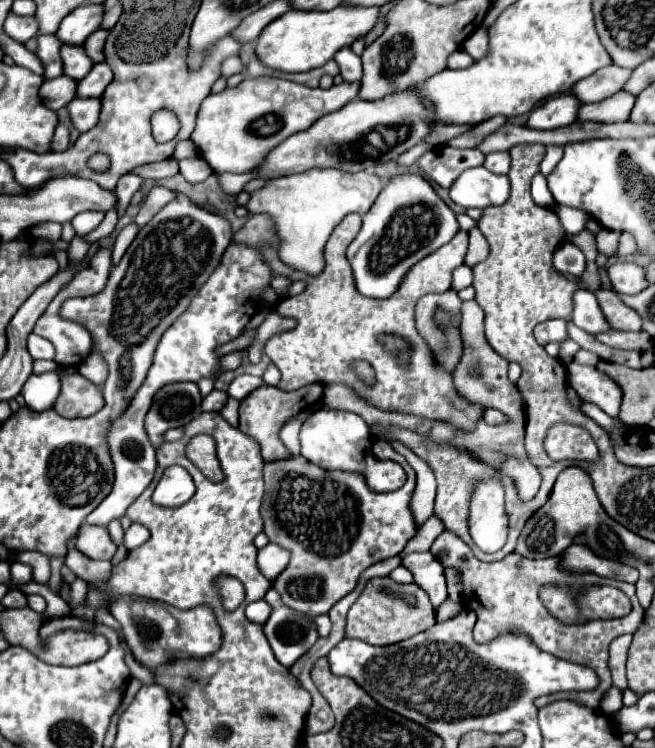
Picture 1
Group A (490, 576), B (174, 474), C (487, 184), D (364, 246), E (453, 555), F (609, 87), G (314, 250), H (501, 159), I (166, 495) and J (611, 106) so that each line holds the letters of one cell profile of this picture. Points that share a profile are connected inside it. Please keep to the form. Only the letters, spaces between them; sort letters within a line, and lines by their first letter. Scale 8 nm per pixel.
A E
B I
C
D
F
G
H
J

